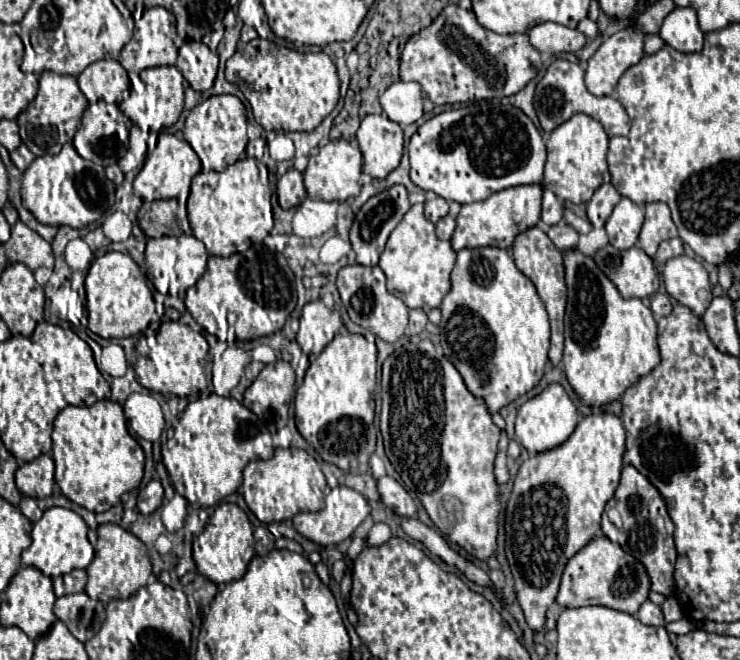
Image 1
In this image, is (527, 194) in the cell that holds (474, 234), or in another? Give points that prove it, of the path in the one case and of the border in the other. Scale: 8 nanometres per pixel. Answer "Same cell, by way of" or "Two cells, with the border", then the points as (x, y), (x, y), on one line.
Same cell, by way of (475, 221), (493, 201)

